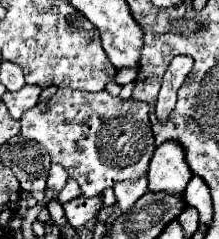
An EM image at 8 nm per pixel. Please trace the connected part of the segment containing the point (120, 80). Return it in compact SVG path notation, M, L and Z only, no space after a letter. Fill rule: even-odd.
M128 67L116 69L116 75L114 75L114 83L118 83L118 85L134 83L134 81L136 81L136 75L138 75L138 69L128 69Z

